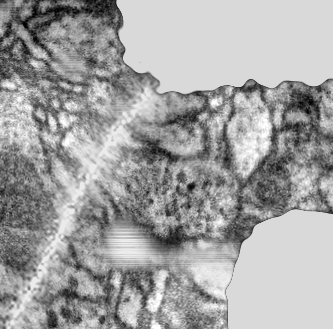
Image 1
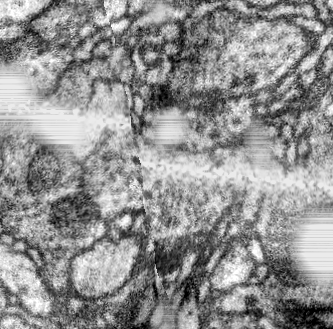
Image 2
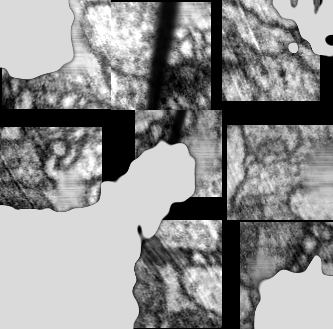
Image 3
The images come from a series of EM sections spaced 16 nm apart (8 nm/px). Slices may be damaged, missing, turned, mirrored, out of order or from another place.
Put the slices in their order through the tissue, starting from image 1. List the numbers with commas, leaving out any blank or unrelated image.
1, 2, 3

